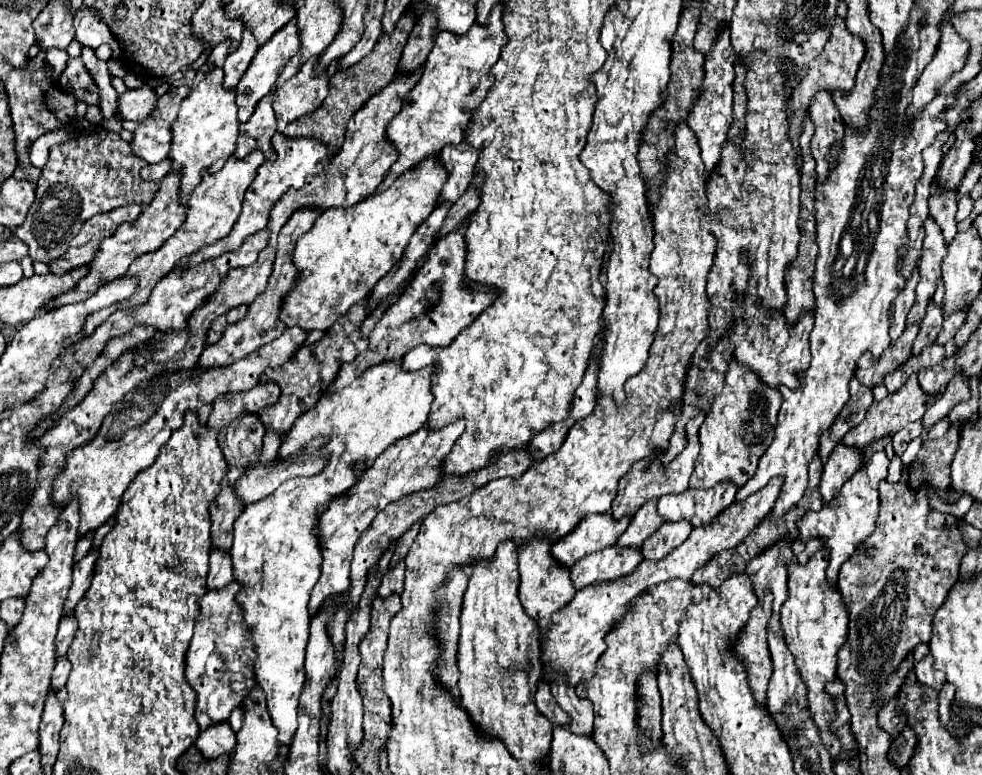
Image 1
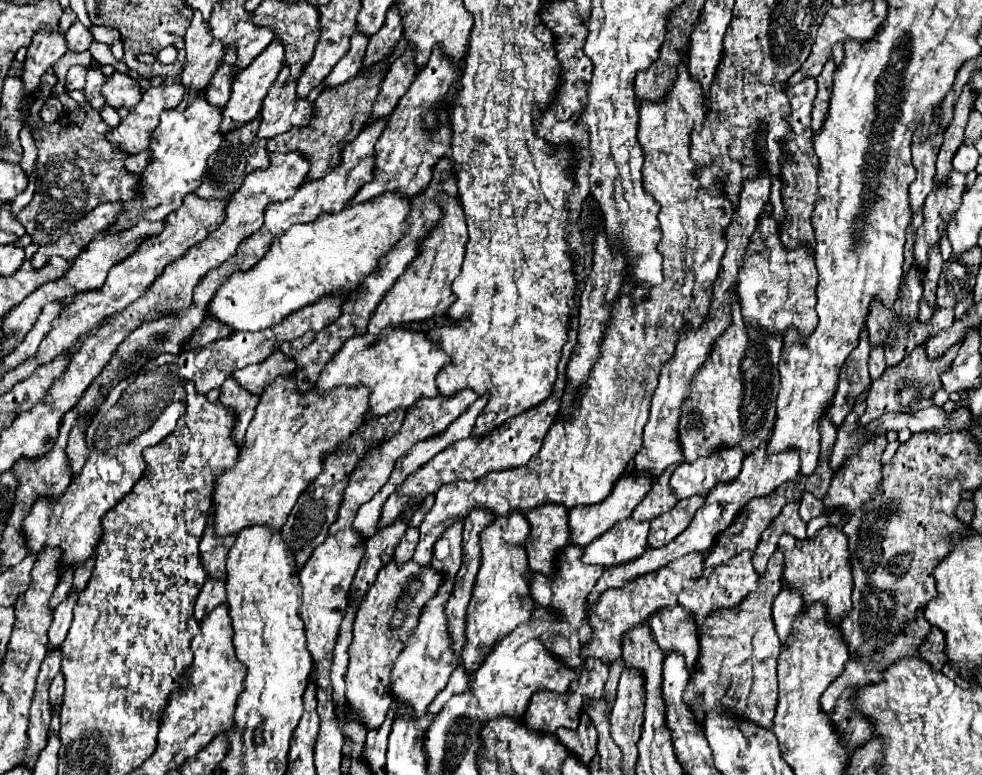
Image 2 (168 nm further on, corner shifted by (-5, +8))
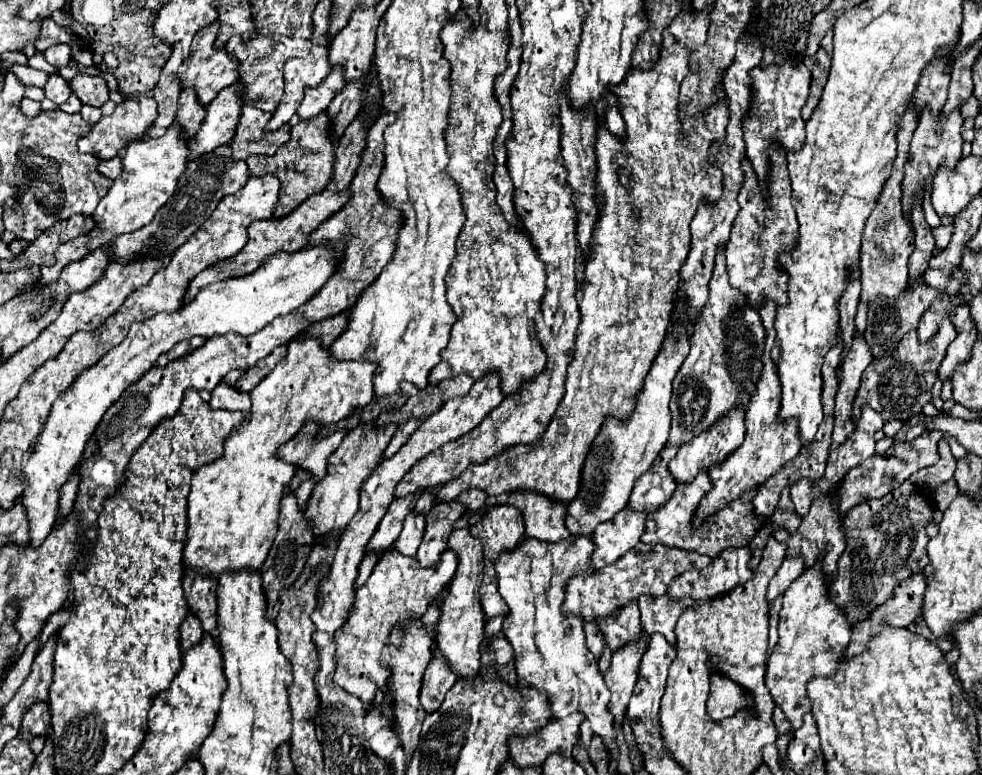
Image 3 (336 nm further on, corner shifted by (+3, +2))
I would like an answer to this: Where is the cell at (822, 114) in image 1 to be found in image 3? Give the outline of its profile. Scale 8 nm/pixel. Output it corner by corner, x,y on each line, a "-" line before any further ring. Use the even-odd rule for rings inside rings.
819,49
817,55
813,57
803,57
803,63
809,67
811,75
813,75
813,81
811,81
811,93
809,93
809,99
807,99
807,105
803,107
803,121
807,121
813,113
813,109
817,107
819,99
821,99
821,93
823,93
823,87
827,83
827,75
829,75
829,67
831,67
831,57
827,55
825,49

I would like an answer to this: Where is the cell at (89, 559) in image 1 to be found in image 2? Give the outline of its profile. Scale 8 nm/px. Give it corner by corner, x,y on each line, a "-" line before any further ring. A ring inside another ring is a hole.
73,589
69,591
67,599
55,609
53,613
53,623
49,627
49,649
51,647
59,647
69,631
69,625
71,625
71,619
73,619
73,607
77,603
77,597
79,593

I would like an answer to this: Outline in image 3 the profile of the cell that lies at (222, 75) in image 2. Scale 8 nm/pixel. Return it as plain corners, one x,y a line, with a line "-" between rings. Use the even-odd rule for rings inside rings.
193,89
181,91
177,105
179,105
179,111
177,111
177,117
173,123
177,123
181,127
181,133
187,133
185,139
193,137
205,119
205,107
201,107
197,103
197,95

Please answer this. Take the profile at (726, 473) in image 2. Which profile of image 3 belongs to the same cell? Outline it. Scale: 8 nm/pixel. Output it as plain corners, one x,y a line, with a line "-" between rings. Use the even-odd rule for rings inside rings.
731,409
717,425
711,425
705,433
699,433
689,445
681,445
673,461
669,461
669,471
673,473
677,483
689,483
701,469
709,469
715,463
721,463
731,451
735,451
745,437
745,411
743,409

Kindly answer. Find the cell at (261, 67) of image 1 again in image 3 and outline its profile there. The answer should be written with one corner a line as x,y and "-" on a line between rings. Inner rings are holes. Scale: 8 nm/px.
235,83
223,89
213,103
207,105
205,121
201,129
189,139
189,157
201,157
211,153
215,147
225,145
233,139
237,121
241,117
241,85

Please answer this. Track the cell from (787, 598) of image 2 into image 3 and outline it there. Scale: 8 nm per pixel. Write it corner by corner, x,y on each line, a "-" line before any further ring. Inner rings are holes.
785,557
783,565
777,569
775,577
769,583
769,591
767,591
769,601
773,601
777,595
785,593
787,587
803,573
803,569
805,569
803,557

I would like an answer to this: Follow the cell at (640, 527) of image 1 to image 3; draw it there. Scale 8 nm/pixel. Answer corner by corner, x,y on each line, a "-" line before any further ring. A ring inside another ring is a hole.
665,445
665,449
661,449
657,461
653,461
653,469
649,469
649,473
643,473
637,479
627,509
653,513
673,495
677,485
669,483
673,481
673,475
669,473
667,463
673,459
675,453
677,453
677,445

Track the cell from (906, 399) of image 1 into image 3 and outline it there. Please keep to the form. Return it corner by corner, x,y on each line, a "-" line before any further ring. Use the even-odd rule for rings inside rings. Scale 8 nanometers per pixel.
945,317
945,321
941,321
941,325
939,325
939,333
935,333
933,339
923,343
917,339
917,333
913,331
913,333
907,333
899,341
897,351
893,355
887,355
883,359
873,357
871,365
865,369
865,373
861,377
857,397
853,399
853,421
859,419
863,405
873,407
887,421
891,421
891,419
905,421
913,415
919,415
923,405
931,401
931,387
937,379
937,369
945,357
949,343
955,337
957,337
957,331
955,331
951,319

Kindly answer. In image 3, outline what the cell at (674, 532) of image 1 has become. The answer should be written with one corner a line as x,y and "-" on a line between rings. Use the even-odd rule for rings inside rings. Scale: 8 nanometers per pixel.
699,473
689,485
677,485
677,493
673,493
673,497
669,497
669,501
647,515
647,529
641,535
643,543
661,543
671,548
685,549
685,551
695,551
701,555
715,558
723,549
727,547
743,547
749,545
751,539
755,537
757,529
761,529
761,521
757,521
757,517
753,517
753,497
757,493
757,489
753,493
745,493
745,497
739,497
737,501
729,503
725,509
721,509
708,517
705,525
701,525
697,530
693,530
691,521
693,521
693,509
697,509
701,497
705,497
705,493
709,493
713,485
709,485
709,475

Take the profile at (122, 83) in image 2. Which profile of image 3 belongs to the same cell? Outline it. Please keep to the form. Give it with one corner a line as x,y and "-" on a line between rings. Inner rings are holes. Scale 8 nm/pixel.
77,73
69,81
69,87
81,99
81,103
101,107
105,101
109,101
109,89
107,89
107,85
105,85
105,81
101,77

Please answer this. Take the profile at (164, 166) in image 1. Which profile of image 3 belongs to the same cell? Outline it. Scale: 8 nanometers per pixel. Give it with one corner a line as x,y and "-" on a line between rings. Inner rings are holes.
121,155
111,157
107,161
99,161
99,173
109,179
117,177
117,173
121,173

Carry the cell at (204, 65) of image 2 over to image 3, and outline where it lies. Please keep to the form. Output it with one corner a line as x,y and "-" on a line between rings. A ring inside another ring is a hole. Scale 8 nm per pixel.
175,45
167,65
161,71
161,79
157,81
157,85
153,89
153,99
157,101
157,111
159,111
157,121
141,137
137,137
137,141
161,137
167,131
167,127
173,123
173,119
177,115
177,99
181,93
179,79
177,79
179,65
181,65
181,45

